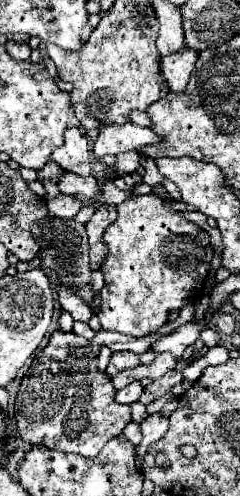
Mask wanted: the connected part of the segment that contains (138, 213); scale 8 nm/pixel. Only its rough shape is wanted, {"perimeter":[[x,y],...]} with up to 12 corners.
{"perimeter":[[148,193],[102,235],[104,331],[144,337],[198,301],[208,231]]}

